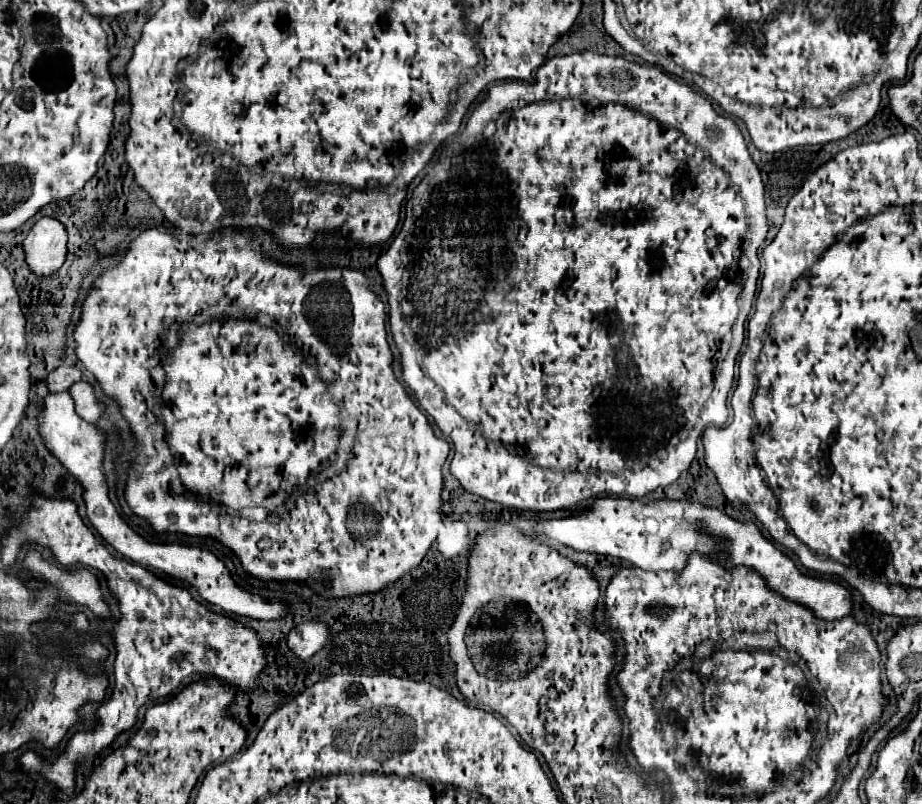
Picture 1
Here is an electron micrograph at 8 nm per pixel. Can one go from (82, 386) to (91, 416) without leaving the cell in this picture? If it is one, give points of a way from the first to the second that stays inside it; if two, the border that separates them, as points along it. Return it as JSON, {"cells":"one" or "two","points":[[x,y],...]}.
{"cells":"one","points":[[87,400]]}

